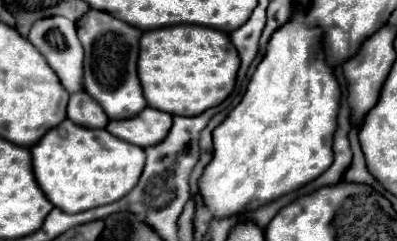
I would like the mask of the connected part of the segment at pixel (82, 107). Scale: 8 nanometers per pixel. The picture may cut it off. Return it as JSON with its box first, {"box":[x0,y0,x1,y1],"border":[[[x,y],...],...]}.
{"box":[68,90,108,128],"border":[[[84,90],[70,94],[68,118],[86,128],[106,128],[108,124],[108,116],[102,110],[102,106],[92,96],[88,96]]]}

